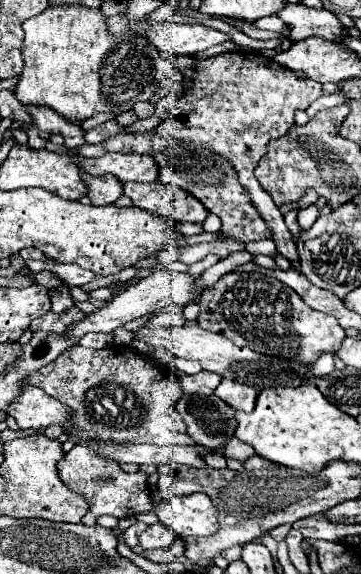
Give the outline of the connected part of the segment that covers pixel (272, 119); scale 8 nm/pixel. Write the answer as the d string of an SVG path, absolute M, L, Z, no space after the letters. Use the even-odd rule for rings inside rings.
M242 51L216 55L204 61L194 61L192 57L178 57L174 63L180 65L184 77L194 79L194 87L188 95L184 95L174 109L166 113L166 119L160 121L160 125L148 133L136 133L136 135L114 135L98 145L84 143L78 149L68 149L70 153L82 155L82 157L100 157L110 151L120 153L140 153L140 155L152 155L160 149L166 149L168 145L176 143L188 143L188 145L204 145L206 149L212 149L214 153L220 153L222 157L228 157L232 161L240 183L250 191L252 203L256 205L258 213L268 221L268 227L272 229L272 241L276 243L276 249L290 259L292 267L296 269L296 243L292 241L292 233L284 223L284 217L280 209L274 205L272 197L262 189L262 185L254 177L254 169L260 161L260 157L268 151L268 141L272 137L282 137L288 133L288 129L294 125L294 113L298 109L308 109L312 101L316 101L322 95L322 85L312 79L302 79L294 71L284 69L274 59L268 61L264 57L248 55ZM192 63L198 63L198 69L190 69Z

